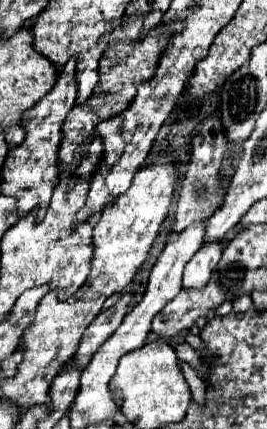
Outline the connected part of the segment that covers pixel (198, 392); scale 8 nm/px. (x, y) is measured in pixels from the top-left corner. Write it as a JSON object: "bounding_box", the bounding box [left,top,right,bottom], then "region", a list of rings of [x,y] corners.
{"bounding_box":[179,361,205,403],"region":[[[179,361],[179,365],[181,365],[181,371],[183,371],[183,375],[185,375],[185,381],[189,383],[189,389],[191,389],[193,401],[203,403],[203,399],[205,399],[205,385],[203,385],[203,379],[193,371],[193,367],[191,367],[189,363]]]}

